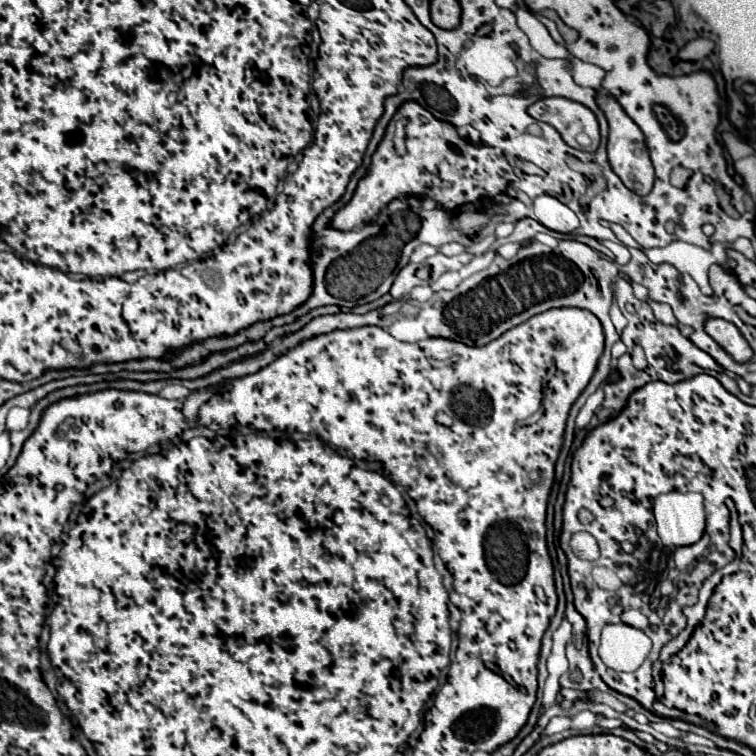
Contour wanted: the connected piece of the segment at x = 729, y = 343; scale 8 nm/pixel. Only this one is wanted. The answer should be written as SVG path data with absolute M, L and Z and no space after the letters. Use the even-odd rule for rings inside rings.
M713 318L713 320L707 320L705 330L735 362L743 364L743 362L751 360L753 350L733 324L729 324L729 322L721 320L721 318Z

